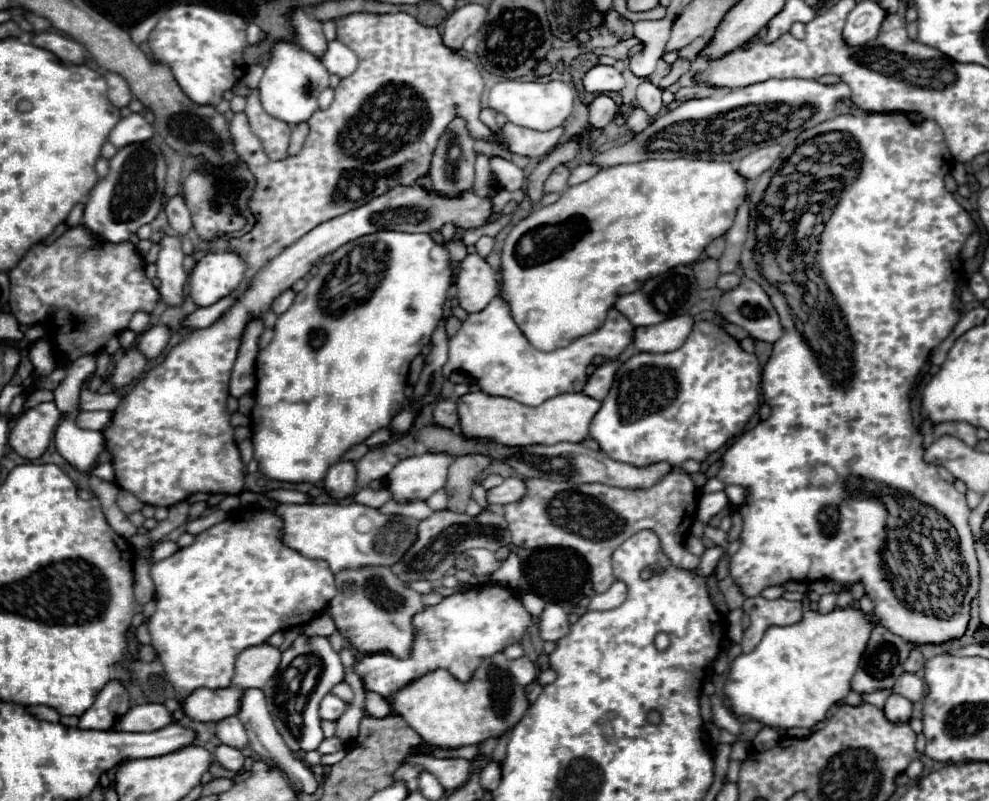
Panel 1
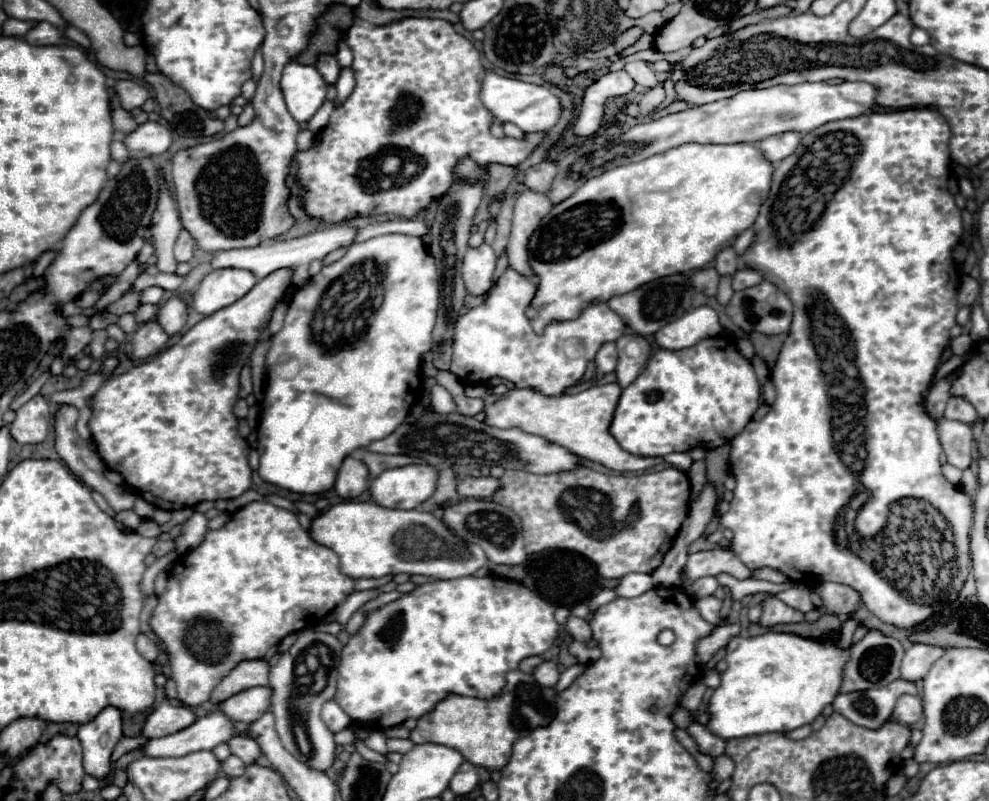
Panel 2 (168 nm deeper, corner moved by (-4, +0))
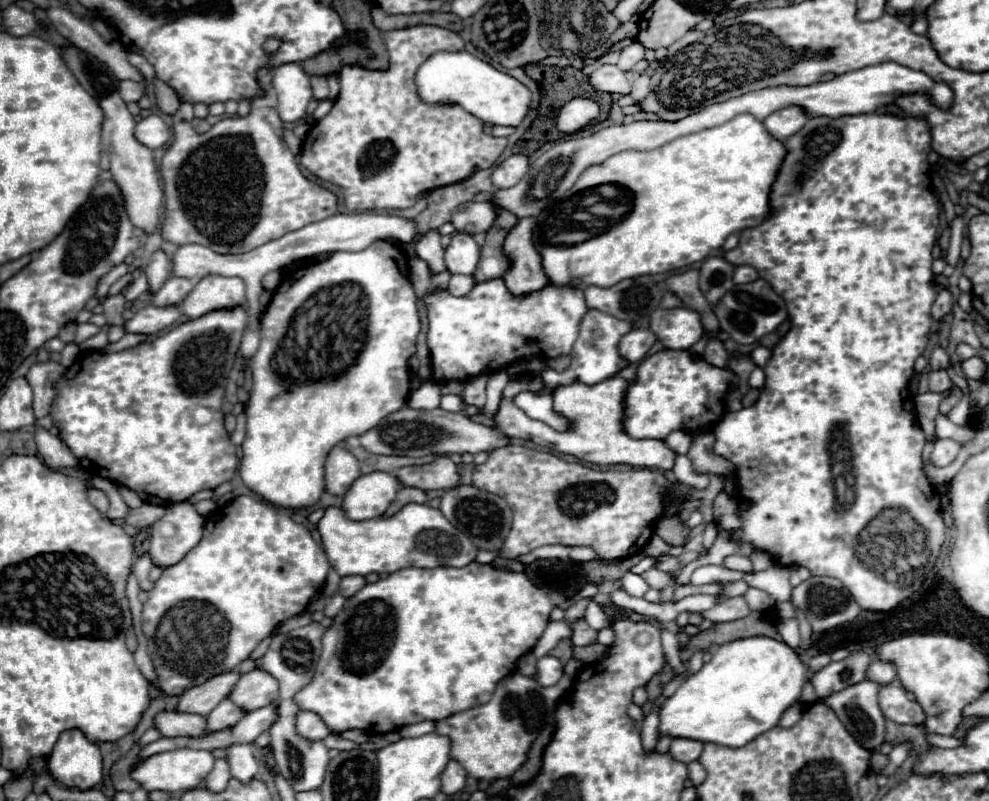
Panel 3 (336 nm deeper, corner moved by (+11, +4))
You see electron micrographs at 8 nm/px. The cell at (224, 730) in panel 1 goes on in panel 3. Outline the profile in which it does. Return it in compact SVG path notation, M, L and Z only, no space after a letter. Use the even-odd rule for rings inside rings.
M251 745L227 747L227 761L229 761L229 767L231 767L233 779L237 779L241 783L249 783L259 771L259 761L255 759Z

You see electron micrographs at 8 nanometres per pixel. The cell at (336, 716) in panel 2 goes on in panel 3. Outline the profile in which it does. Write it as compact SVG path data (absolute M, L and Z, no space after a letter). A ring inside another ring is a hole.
M299 713L295 719L295 729L307 741L323 741L329 735L329 729L321 725L321 719L315 713Z

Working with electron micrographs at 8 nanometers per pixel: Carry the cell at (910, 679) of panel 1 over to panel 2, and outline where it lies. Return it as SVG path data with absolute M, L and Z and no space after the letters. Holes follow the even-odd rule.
M896 679L892 681L892 685L886 685L884 689L840 693L834 699L832 707L836 713L850 719L854 725L878 729L884 721L890 719L896 699L904 693L918 695L918 685L906 679Z

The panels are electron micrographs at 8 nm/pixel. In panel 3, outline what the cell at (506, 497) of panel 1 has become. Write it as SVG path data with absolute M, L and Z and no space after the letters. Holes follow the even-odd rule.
M439 455L435 461L417 467L397 469L393 473L403 487L417 487L423 491L429 489L451 489L459 483L457 465L447 455Z

